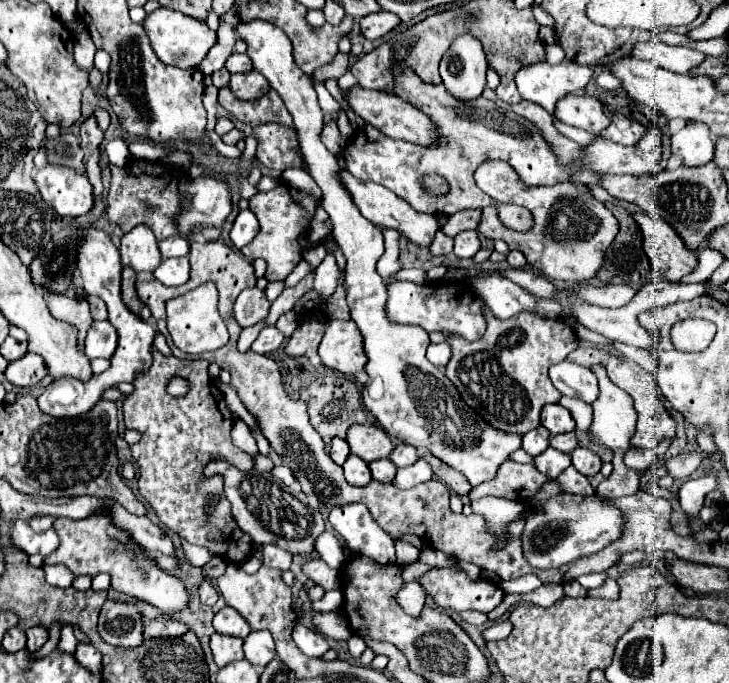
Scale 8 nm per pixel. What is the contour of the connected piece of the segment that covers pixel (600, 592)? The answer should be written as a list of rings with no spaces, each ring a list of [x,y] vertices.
[[[606,580],[604,586],[588,590],[588,596],[592,598],[606,598],[606,600],[616,600],[620,596],[620,588],[616,584],[616,580]]]

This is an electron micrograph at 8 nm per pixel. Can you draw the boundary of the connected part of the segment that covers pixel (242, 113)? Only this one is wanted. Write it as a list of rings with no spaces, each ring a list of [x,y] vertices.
[[[222,88],[218,92],[218,102],[226,110],[230,110],[238,120],[252,128],[268,122],[282,122],[292,128],[292,118],[288,116],[288,110],[276,90],[270,90],[258,100],[242,102],[229,88]]]

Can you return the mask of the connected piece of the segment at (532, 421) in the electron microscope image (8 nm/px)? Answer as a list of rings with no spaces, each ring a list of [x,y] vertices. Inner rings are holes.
[[[484,310],[488,328],[476,342],[448,336],[452,358],[446,364],[446,376],[452,380],[462,400],[492,428],[506,434],[526,434],[540,424],[540,410],[560,400],[560,392],[548,378],[550,364],[566,360],[578,346],[574,330],[564,320],[540,320],[528,312],[520,312],[508,320],[494,318]]]

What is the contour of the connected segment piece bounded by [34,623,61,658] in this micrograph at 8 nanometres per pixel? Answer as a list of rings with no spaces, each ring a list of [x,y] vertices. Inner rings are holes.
[[[59,623],[52,624],[51,628],[49,629],[48,641],[34,654],[37,658],[43,658],[44,656],[47,656],[50,654],[50,652],[52,652],[52,650],[54,650],[54,648],[56,648],[60,640],[60,629],[61,626]]]

